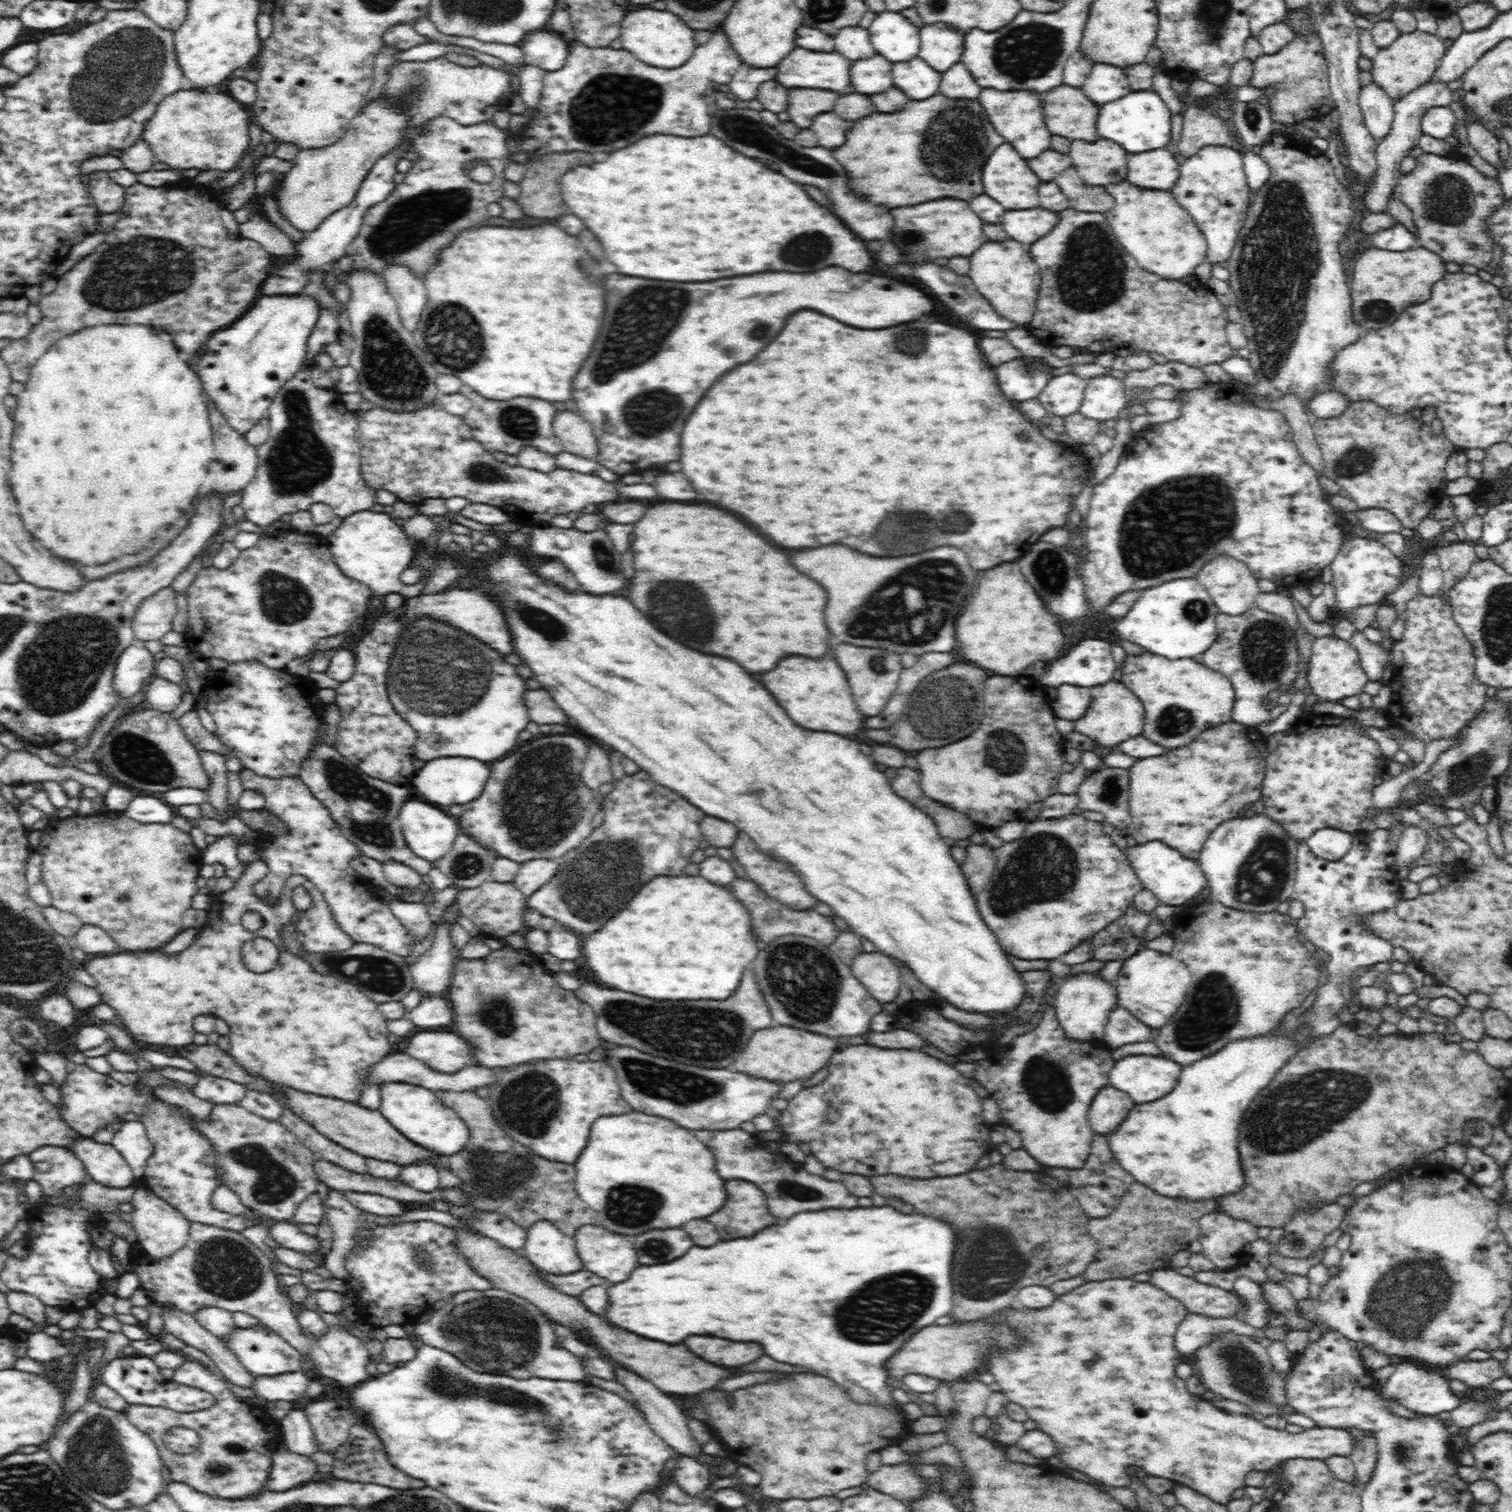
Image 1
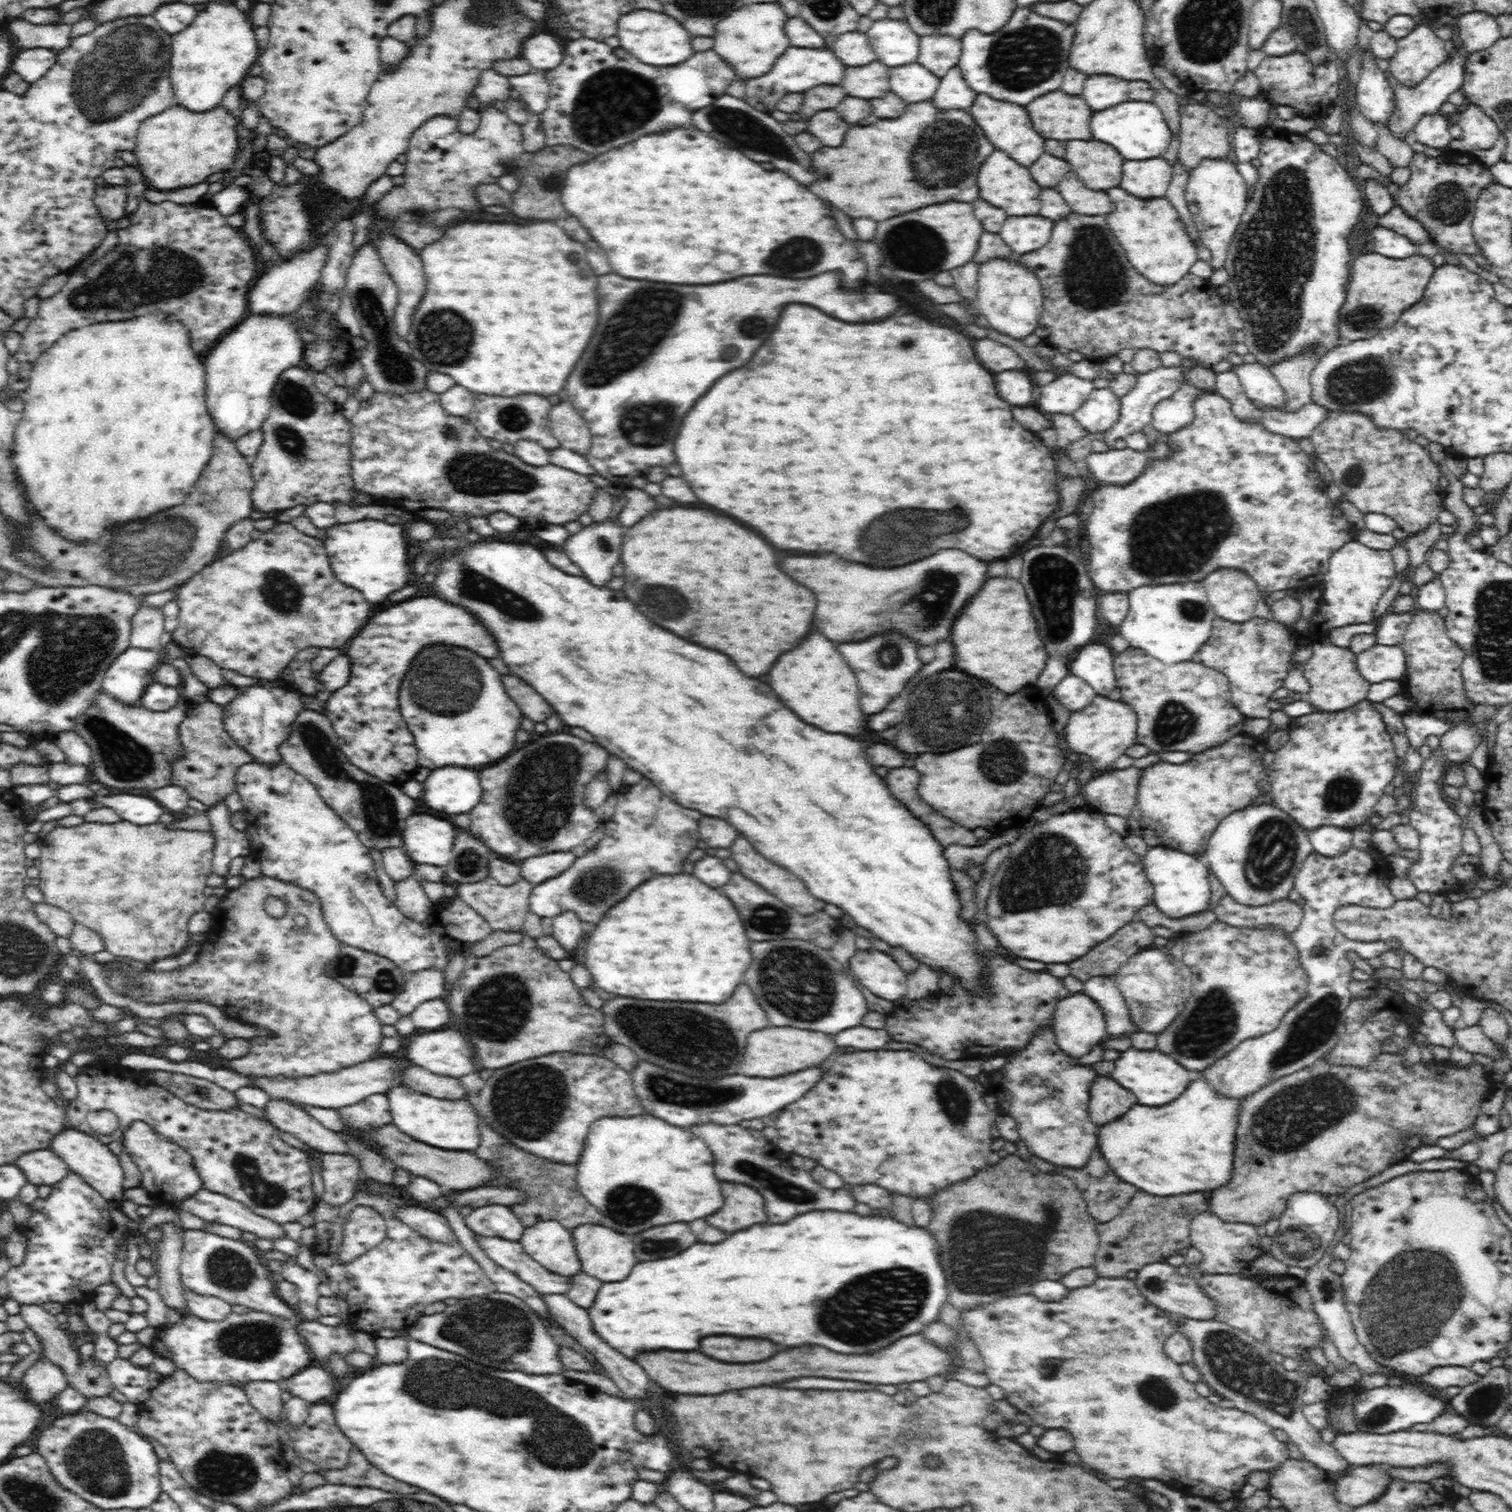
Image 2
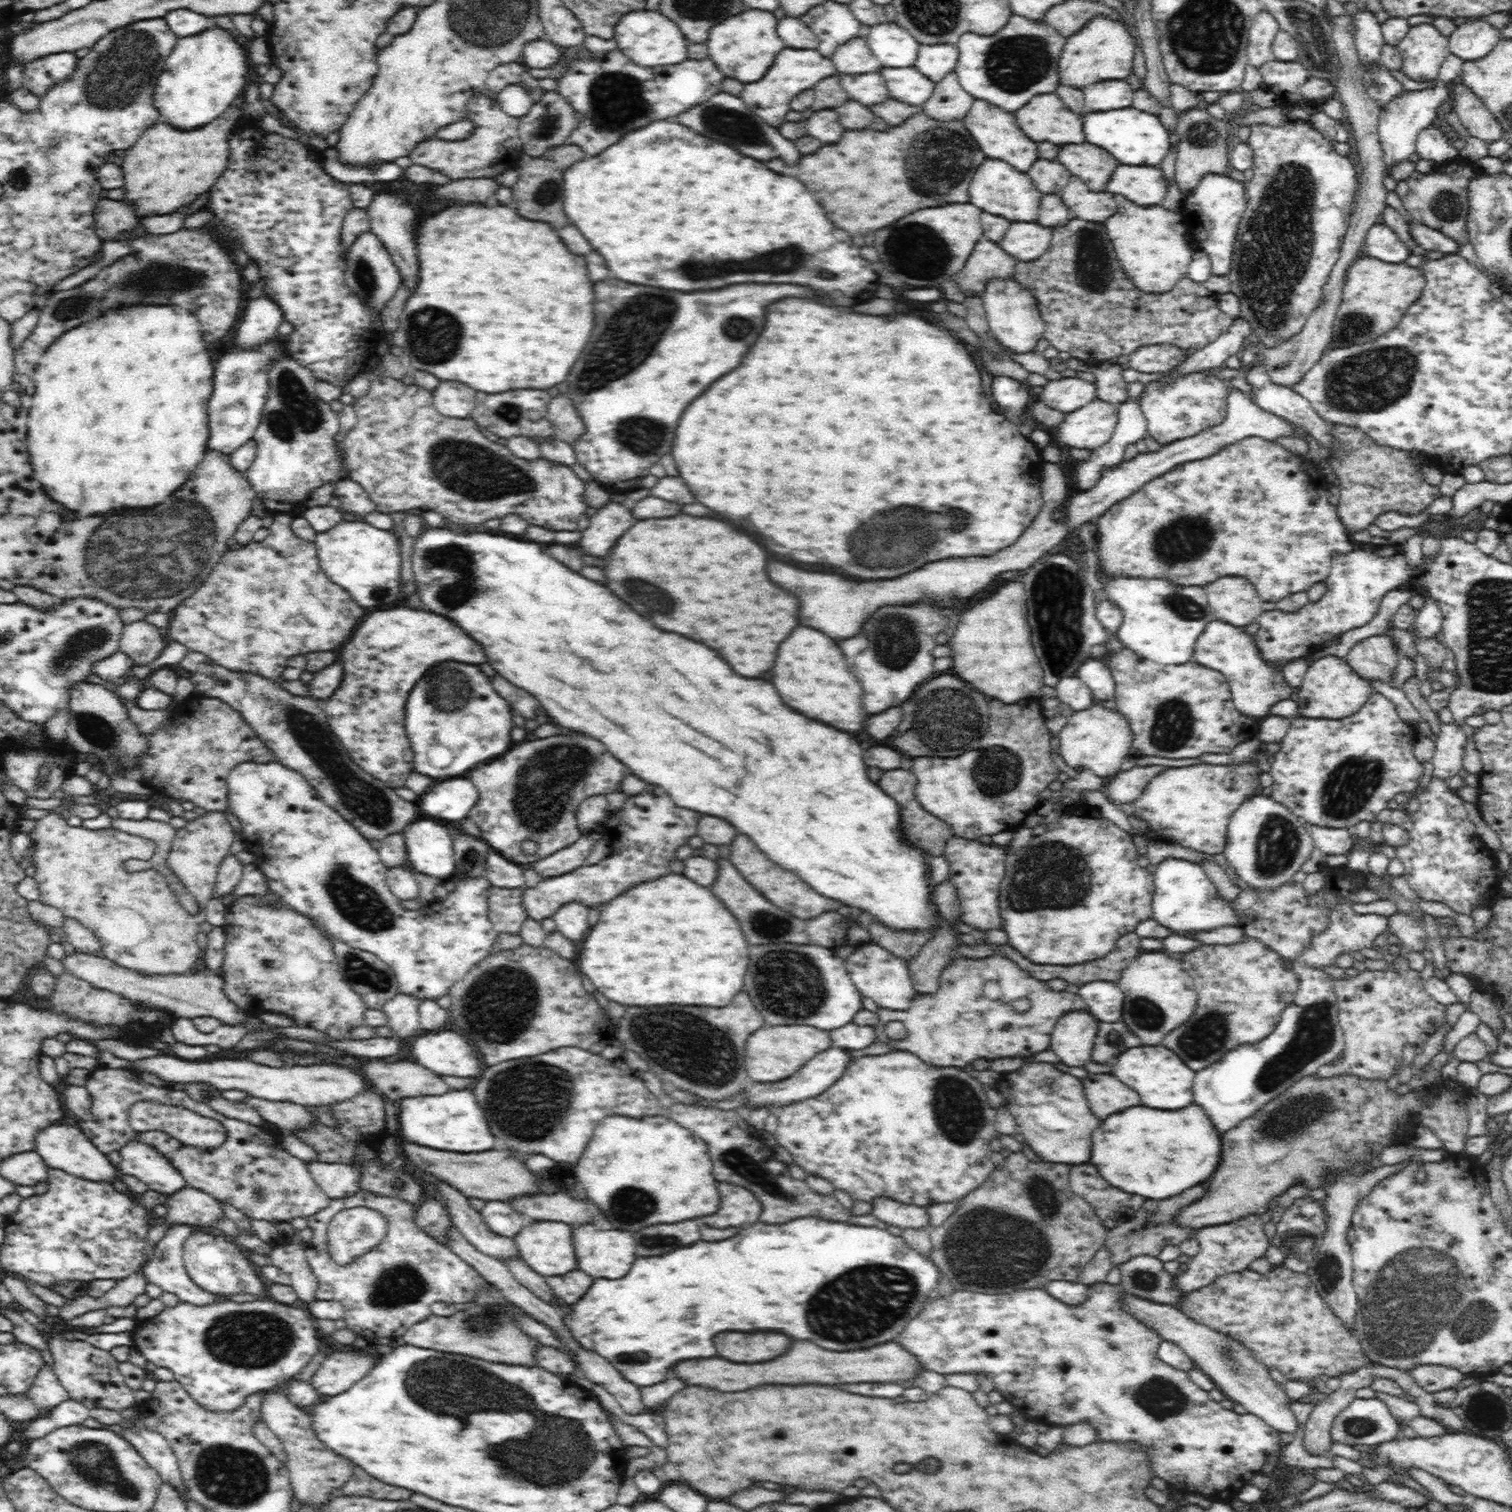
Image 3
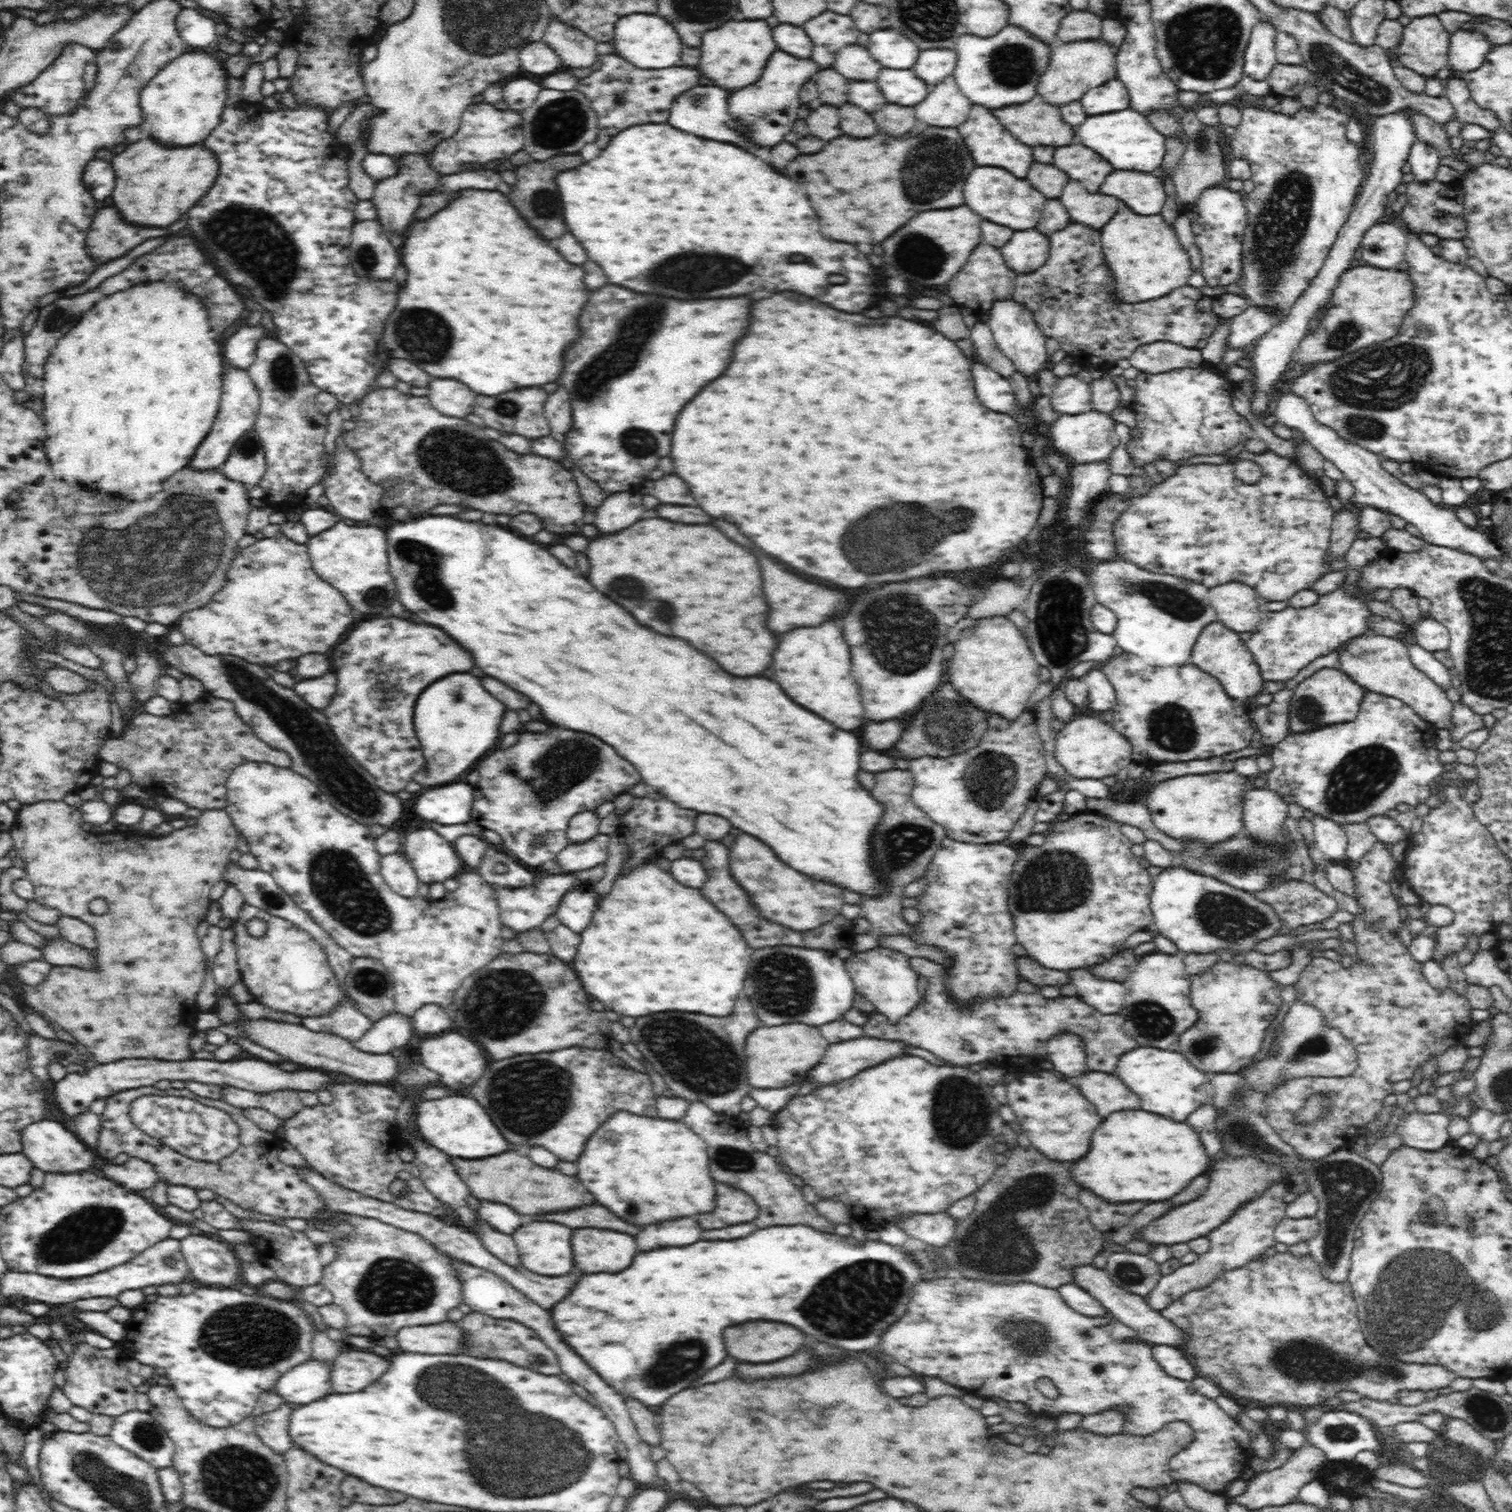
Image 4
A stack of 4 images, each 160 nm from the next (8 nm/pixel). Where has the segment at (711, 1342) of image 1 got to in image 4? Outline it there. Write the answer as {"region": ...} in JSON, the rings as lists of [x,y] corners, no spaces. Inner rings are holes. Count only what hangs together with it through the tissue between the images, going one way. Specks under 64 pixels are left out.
{"region":[[[752,1322],[744,1328],[740,1324],[726,1330],[726,1348],[730,1348],[730,1356],[754,1364],[792,1356],[802,1344],[804,1332],[776,1322]]]}

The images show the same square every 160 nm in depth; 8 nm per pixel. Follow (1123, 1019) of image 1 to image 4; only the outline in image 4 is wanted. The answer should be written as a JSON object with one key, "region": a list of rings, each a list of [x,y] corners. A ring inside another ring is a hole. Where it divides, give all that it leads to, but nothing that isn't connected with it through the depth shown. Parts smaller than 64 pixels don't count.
{"region":[[[1072,970],[1068,974],[1078,996],[1086,1000],[1086,1004],[1102,1013],[1122,1010],[1126,994],[1123,983],[1095,978],[1091,970]]]}

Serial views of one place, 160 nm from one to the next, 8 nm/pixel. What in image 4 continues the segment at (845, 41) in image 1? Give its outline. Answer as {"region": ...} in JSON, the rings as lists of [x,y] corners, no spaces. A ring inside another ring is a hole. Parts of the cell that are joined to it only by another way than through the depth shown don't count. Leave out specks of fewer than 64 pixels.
{"region":[[[852,44],[842,56],[838,56],[838,60],[834,60],[834,68],[852,80],[876,80],[882,64],[876,62],[866,48]]]}

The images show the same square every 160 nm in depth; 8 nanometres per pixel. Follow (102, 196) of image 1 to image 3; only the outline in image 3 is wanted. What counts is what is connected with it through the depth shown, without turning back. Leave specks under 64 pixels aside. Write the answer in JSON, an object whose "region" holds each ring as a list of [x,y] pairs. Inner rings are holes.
{"region":[[[103,198],[94,209],[95,233],[102,240],[114,240],[122,230],[132,230],[138,224],[134,211],[126,208],[126,203]]]}

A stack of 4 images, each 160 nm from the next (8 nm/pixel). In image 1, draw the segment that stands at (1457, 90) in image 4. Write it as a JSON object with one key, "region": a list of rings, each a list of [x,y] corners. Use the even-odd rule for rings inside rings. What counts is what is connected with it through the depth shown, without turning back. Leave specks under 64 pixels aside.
{"region":[[[1467,122],[1467,139],[1472,148],[1478,154],[1495,168],[1502,168],[1506,162],[1502,162],[1498,152],[1500,152],[1499,139],[1491,133],[1489,129],[1482,123]]]}

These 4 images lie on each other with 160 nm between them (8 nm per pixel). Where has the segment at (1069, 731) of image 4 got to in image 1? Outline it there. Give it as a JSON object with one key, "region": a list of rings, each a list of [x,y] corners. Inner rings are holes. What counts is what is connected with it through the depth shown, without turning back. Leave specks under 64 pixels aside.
{"region":[[[1112,678],[1108,682],[1090,687],[1090,708],[1083,718],[1074,720],[1076,735],[1091,740],[1091,744],[1097,748],[1114,748],[1125,740],[1142,735],[1142,704],[1138,704],[1138,700],[1130,696],[1130,692],[1126,692],[1126,688],[1122,686],[1121,682]]]}

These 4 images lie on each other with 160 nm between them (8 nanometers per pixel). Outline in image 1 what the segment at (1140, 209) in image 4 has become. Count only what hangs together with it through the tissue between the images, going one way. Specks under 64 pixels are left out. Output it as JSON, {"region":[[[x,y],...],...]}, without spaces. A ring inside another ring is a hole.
{"region":[[[1169,148],[1142,152],[1142,156],[1130,156],[1128,158],[1128,180],[1136,186],[1142,186],[1142,188],[1170,191],[1176,180],[1178,180],[1180,166],[1181,162],[1174,157]]]}

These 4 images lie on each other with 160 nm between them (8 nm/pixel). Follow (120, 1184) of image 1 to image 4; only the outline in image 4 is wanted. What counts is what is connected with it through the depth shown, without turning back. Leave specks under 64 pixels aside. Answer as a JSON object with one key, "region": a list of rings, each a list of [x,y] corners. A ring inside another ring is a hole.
{"region":[[[40,1120],[36,1124],[30,1124],[22,1130],[22,1154],[30,1158],[31,1166],[39,1168],[45,1173],[49,1172],[88,1172],[96,1164],[96,1156],[90,1151],[76,1134],[66,1130],[60,1122],[54,1120]]]}

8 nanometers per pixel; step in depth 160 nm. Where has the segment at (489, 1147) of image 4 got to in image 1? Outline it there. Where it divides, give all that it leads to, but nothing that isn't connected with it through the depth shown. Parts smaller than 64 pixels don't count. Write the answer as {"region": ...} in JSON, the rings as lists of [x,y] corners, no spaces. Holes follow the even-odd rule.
{"region":[[[382,1083],[380,1086],[381,1103],[379,1111],[406,1138],[428,1148],[431,1152],[442,1155],[459,1153],[468,1144],[469,1128],[465,1121],[454,1110],[448,1110],[442,1101],[424,1087],[416,1087],[408,1083]]]}

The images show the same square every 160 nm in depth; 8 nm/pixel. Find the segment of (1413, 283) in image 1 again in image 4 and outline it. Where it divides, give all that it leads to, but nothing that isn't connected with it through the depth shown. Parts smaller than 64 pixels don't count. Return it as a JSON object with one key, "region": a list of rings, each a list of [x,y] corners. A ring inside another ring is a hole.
{"region":[[[1356,262],[1341,274],[1326,312],[1319,318],[1318,325],[1298,344],[1292,360],[1304,366],[1332,362],[1398,334],[1402,318],[1412,308],[1414,288],[1406,271],[1398,269],[1379,270]]]}

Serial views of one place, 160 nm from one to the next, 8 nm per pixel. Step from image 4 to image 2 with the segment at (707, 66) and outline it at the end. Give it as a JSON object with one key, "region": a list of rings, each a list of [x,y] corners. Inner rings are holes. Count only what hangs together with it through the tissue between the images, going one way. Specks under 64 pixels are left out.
{"region":[[[778,1],[773,3],[744,4],[742,8],[734,10],[726,16],[714,34],[714,52],[718,52],[738,74],[738,78],[746,81],[748,78],[764,76],[772,64],[776,62],[786,48],[790,48],[790,40],[784,32],[788,16],[784,16],[784,9]]]}

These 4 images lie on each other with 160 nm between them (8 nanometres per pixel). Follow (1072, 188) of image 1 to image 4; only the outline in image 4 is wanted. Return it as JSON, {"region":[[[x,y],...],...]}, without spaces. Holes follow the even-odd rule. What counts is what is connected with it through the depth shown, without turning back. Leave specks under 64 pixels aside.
{"region":[[[1074,180],[1068,182],[1060,200],[1070,212],[1072,220],[1092,228],[1102,228],[1118,210],[1118,200],[1112,196],[1090,194],[1084,184],[1074,184]]]}

